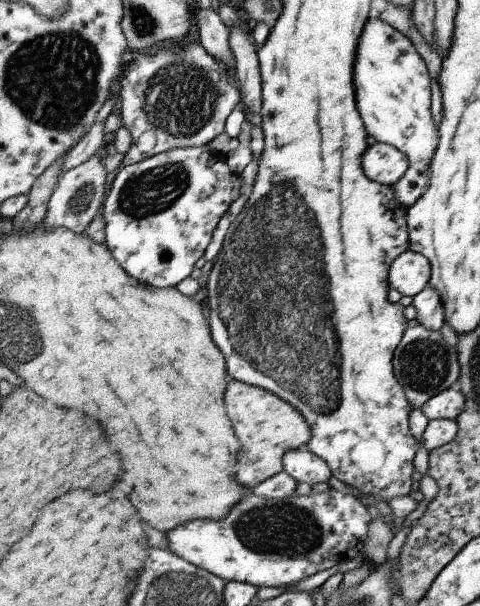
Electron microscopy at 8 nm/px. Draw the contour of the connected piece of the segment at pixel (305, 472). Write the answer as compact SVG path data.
M306 444L295 450L286 451L281 460L283 470L296 482L306 482L311 486L314 483L327 481L331 476L329 467L320 457L314 455Z

